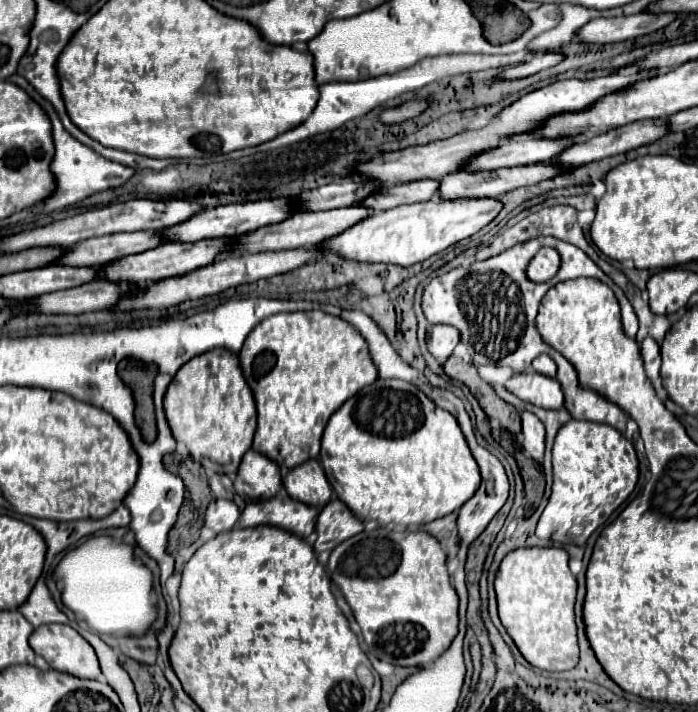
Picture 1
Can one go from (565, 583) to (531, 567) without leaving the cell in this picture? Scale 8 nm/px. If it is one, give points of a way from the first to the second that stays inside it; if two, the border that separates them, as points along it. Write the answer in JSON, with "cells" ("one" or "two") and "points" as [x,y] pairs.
{"cells":"one","points":[[548,578]]}

